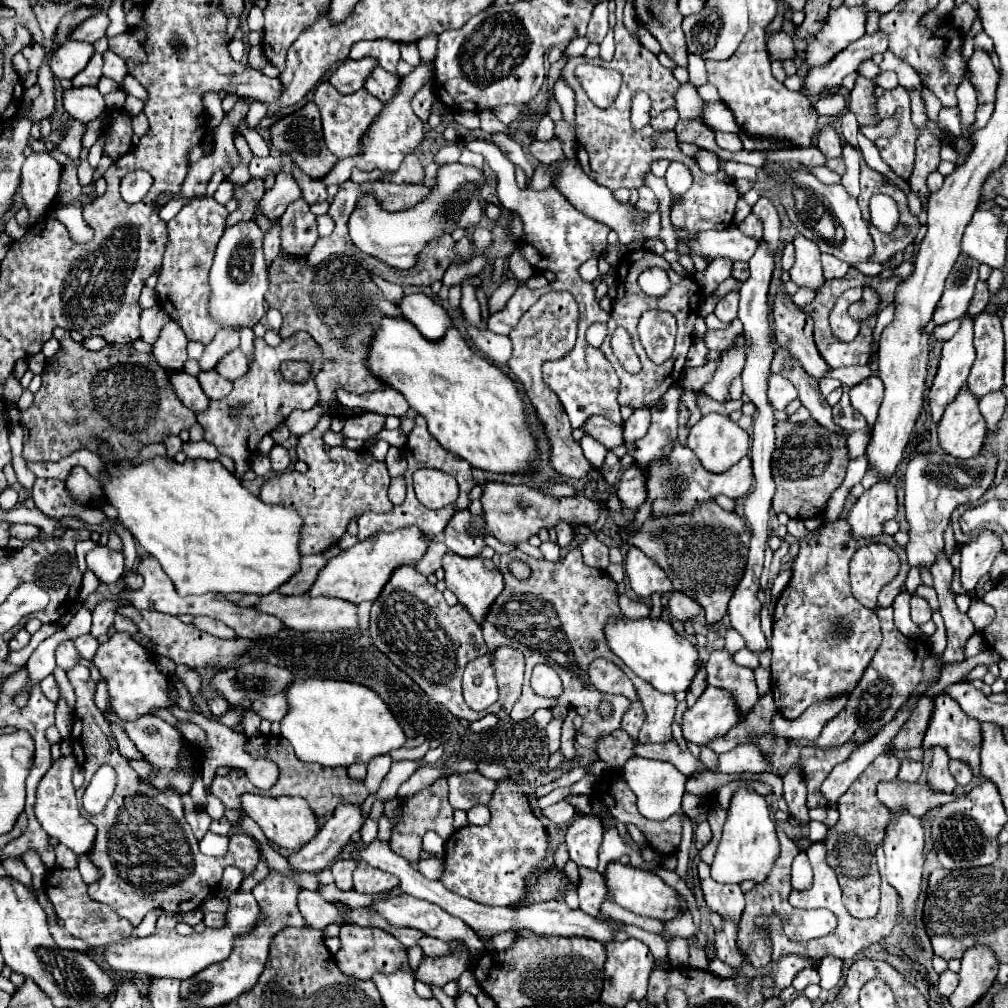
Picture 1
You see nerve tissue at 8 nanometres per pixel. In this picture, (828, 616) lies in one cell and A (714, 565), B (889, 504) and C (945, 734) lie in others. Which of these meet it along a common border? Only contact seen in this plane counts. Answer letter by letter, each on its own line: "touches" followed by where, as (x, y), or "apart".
A: apart
B: touches (858, 536)
C: apart

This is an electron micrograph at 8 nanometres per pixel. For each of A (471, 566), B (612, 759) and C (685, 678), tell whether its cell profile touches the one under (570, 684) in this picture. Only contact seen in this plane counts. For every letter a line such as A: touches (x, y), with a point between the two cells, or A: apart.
A: touches (497, 596)
B: touches (605, 735)
C: touches (625, 663)

